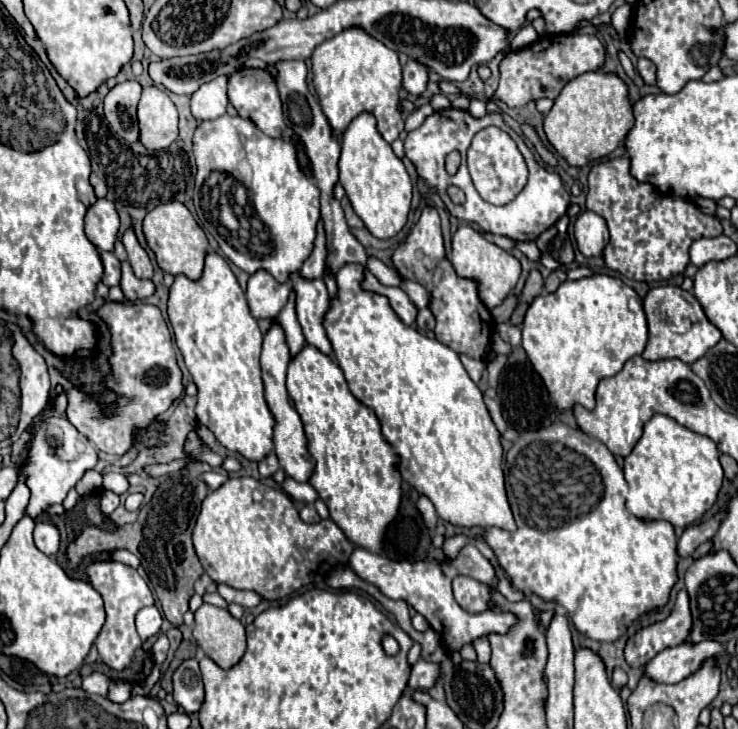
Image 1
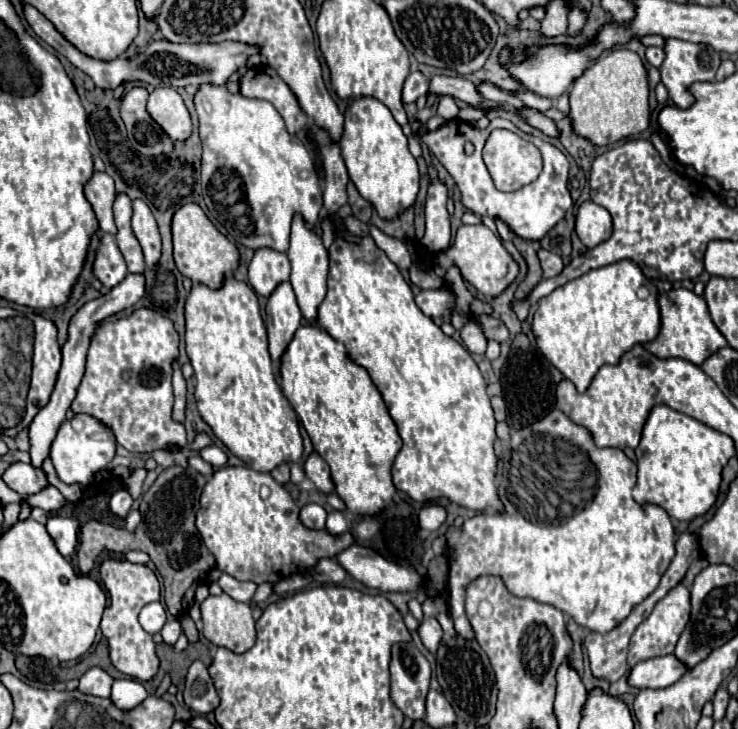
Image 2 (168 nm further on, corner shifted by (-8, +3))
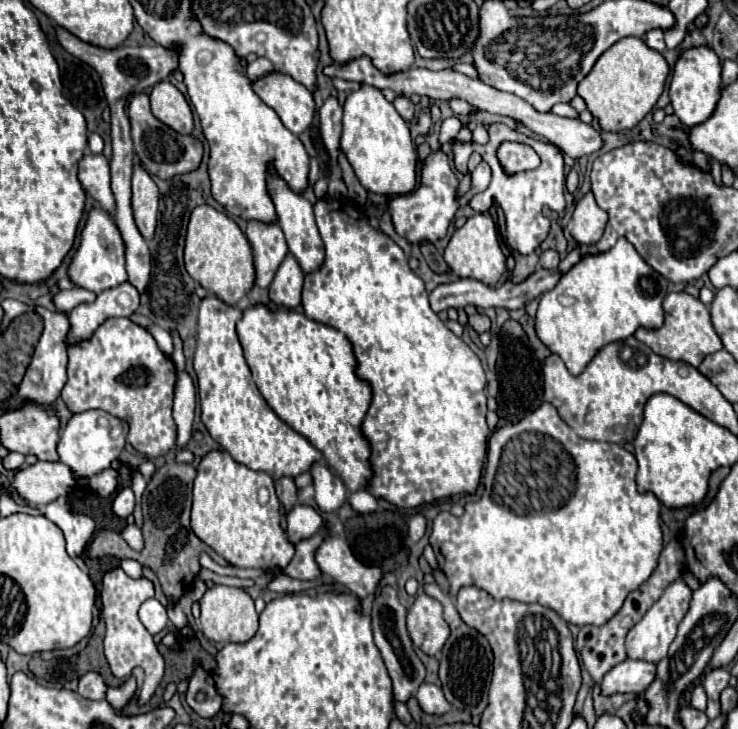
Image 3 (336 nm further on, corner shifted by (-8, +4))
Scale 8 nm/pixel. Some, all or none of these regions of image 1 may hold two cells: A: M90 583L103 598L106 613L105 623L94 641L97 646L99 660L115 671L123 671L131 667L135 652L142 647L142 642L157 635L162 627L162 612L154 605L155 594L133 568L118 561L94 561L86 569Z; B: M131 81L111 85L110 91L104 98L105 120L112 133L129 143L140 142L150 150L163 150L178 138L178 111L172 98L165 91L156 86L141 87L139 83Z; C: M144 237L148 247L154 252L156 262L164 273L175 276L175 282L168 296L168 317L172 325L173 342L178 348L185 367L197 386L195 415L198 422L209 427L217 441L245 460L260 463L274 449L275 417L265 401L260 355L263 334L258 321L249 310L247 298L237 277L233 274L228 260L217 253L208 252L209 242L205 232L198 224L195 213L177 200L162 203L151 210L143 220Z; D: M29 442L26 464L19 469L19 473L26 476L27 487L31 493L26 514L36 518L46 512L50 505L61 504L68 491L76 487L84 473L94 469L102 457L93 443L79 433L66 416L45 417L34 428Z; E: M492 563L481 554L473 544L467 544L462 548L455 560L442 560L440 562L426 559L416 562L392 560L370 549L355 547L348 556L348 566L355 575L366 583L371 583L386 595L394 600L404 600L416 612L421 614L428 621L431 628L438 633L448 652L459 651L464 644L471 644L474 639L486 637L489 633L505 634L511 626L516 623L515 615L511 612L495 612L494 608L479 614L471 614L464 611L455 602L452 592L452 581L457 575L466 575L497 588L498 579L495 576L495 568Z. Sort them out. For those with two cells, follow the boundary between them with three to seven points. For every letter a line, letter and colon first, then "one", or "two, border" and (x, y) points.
A: two, border (153, 604), (143, 606), (134, 616), (136, 633), (142, 641)
B: two, border (142, 88), (136, 106), (140, 141)
C: two, border (207, 251), (201, 276), (197, 280), (193, 280), (185, 274), (177, 274), (175, 276)
D: one
E: one

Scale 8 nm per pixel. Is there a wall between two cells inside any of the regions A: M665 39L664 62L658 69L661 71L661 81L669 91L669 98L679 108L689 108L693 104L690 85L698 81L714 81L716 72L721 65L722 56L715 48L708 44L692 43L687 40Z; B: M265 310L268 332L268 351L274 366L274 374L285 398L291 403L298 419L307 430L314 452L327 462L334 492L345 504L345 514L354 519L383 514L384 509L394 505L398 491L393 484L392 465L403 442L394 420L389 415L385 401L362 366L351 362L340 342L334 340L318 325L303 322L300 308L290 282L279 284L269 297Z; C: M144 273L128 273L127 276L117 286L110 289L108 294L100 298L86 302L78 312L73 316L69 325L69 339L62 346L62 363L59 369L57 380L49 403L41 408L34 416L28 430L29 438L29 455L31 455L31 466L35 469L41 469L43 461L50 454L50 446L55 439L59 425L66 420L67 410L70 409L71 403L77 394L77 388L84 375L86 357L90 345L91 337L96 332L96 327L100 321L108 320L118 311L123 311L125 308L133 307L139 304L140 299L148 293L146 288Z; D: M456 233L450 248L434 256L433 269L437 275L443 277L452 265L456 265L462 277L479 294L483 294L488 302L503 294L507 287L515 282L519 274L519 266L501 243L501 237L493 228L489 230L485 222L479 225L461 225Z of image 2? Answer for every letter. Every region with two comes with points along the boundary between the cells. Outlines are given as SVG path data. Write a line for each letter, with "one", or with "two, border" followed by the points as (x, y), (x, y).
A: one
B: two, border (303, 322), (294, 332), (291, 341), (282, 354), (279, 381)
C: one
D: one

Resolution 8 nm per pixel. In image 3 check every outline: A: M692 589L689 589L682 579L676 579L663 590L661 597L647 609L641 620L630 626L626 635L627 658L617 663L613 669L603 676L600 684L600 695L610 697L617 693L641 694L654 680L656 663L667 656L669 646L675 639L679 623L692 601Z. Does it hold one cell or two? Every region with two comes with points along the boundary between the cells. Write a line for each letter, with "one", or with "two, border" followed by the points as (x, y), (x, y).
A: two, border (627, 658), (647, 660), (655, 664)

